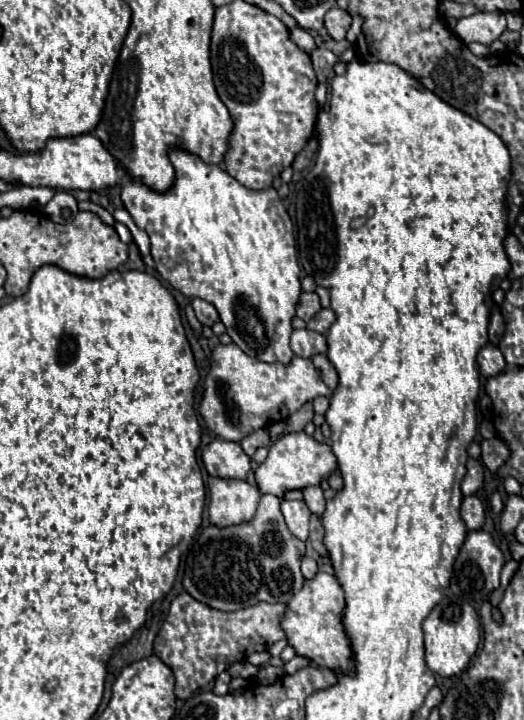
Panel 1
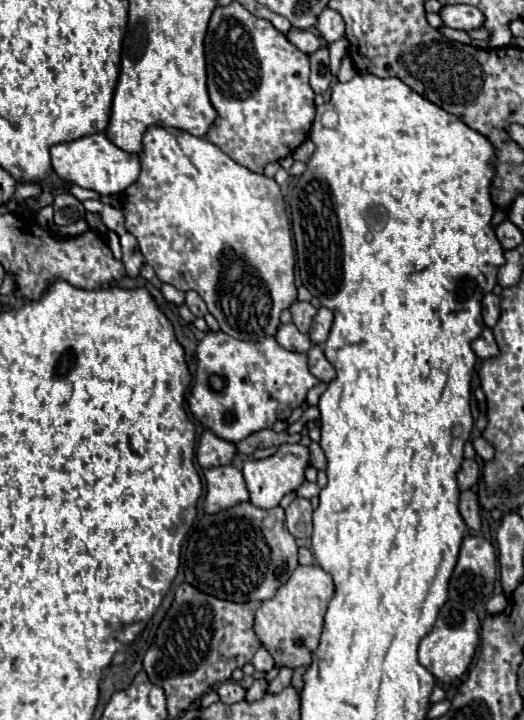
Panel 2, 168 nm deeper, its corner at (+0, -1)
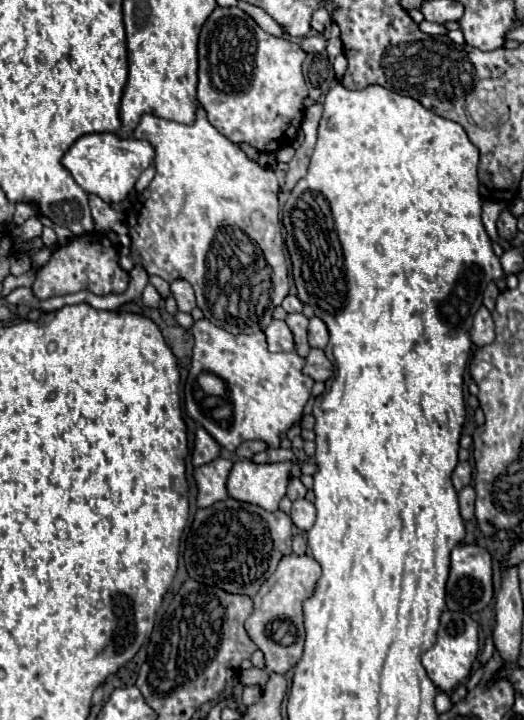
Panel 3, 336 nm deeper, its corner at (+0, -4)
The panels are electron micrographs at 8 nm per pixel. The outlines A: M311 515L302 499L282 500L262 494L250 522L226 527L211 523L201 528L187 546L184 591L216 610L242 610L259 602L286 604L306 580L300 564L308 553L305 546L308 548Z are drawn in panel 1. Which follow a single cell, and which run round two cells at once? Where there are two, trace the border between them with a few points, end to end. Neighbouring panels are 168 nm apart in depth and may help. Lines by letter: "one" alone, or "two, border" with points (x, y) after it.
A: two, border (282, 500), (279, 507), (288, 530), (297, 538), (307, 542)

